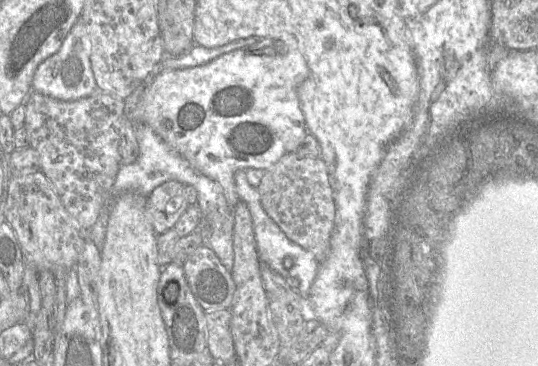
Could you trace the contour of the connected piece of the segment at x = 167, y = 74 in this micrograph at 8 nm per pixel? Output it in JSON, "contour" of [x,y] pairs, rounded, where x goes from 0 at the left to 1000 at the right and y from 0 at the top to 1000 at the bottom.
{"contour":[[[546,93],[487,104],[467,126],[414,148],[383,175],[299,197],[271,230],[257,279],[245,301],[238,301],[236,317],[249,339],[262,336],[279,344],[320,407],[338,423],[366,470],[405,497],[414,516],[426,566],[435,582],[437,563],[446,546],[437,511],[437,470],[444,462],[478,459],[494,464],[502,459],[528,423],[548,415],[574,363],[554,265],[554,238],[574,202],[569,158],[556,137],[554,112]]]}

